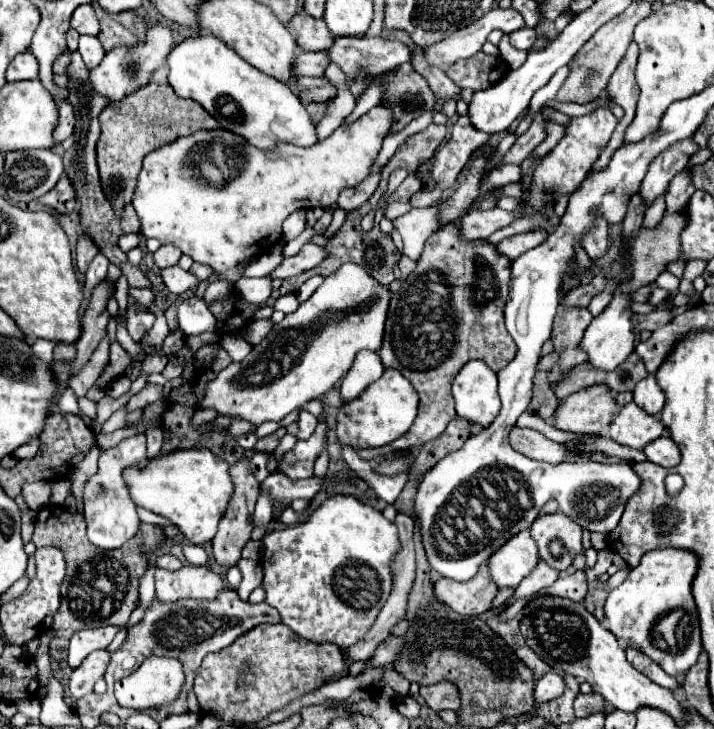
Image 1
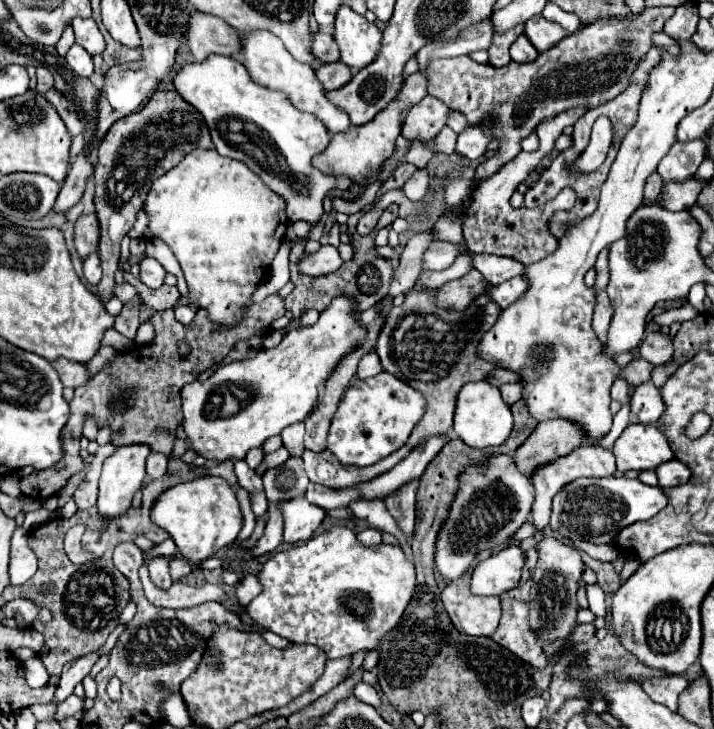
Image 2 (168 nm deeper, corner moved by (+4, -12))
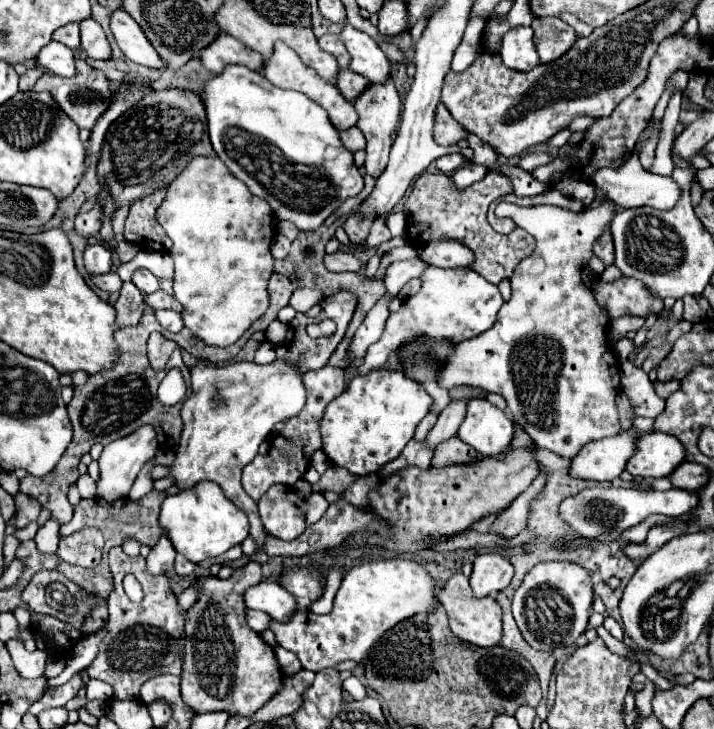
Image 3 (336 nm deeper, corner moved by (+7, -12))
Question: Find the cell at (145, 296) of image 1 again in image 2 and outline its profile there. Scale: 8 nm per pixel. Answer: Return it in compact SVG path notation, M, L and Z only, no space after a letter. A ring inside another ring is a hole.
M126 282L116 284L116 286L114 286L114 296L118 296L118 298L126 304L126 302L130 302L130 300L136 296L136 288L130 286L130 284L126 284Z

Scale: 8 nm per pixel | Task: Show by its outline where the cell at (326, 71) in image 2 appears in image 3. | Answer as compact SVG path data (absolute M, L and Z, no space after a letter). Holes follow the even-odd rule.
M339 70L339 76L337 76L337 90L343 94L343 98L347 100L355 100L359 94L361 94L361 88L367 88L369 80L365 80L363 76L351 72L351 70Z

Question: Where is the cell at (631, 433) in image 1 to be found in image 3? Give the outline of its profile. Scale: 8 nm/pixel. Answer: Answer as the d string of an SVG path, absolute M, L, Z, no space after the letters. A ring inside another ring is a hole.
M643 432L637 436L635 454L627 462L627 472L641 478L669 476L685 460L683 444L663 432Z

